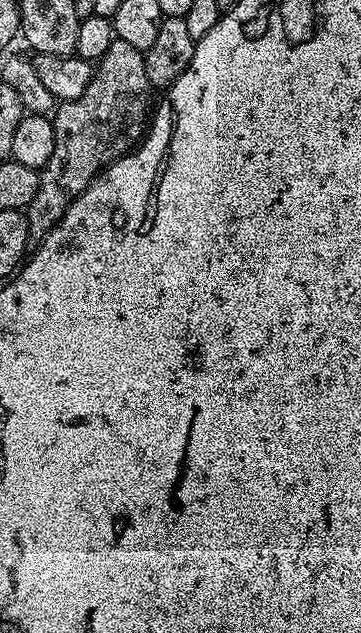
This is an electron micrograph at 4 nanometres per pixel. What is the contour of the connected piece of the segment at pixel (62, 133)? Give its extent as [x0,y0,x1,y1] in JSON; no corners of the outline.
[25,38,153,241]

